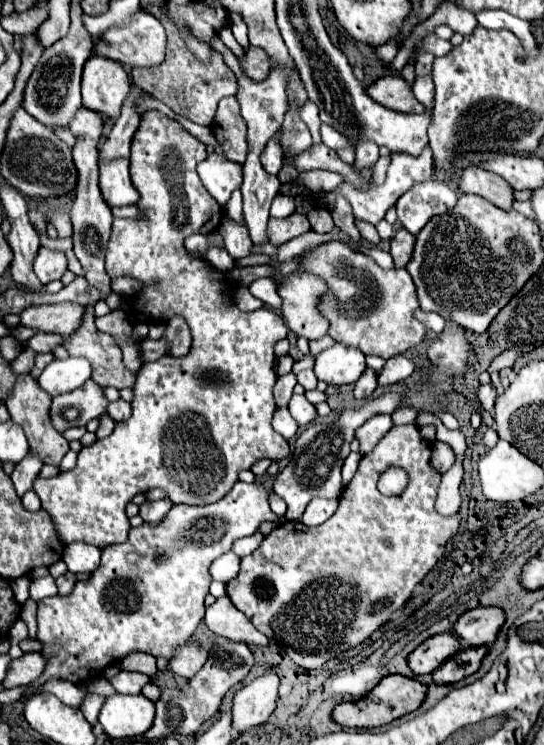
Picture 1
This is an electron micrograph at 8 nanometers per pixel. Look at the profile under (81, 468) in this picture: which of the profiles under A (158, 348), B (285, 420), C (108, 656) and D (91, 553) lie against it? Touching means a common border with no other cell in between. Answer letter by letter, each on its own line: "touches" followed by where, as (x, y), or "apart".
A: touches (154, 360)
B: touches (276, 430)
C: touches (211, 502)
D: touches (85, 542)

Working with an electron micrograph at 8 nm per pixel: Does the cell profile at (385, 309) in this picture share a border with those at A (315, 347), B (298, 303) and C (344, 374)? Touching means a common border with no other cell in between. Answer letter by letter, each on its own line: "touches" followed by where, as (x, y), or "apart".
A: touches (331, 337)
B: touches (322, 295)
C: touches (352, 346)

